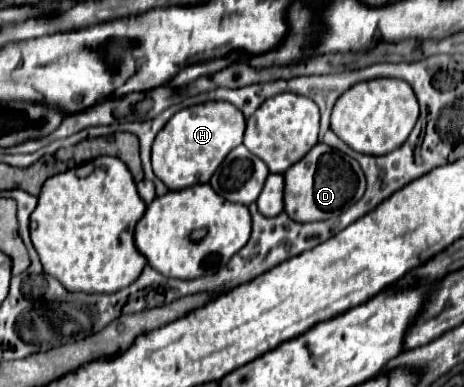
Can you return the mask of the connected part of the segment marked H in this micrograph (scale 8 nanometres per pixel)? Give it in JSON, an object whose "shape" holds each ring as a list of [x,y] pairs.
{"shape":[[[203,102],[177,112],[153,142],[153,172],[169,190],[209,182],[223,158],[243,142],[245,118],[229,102]]]}

